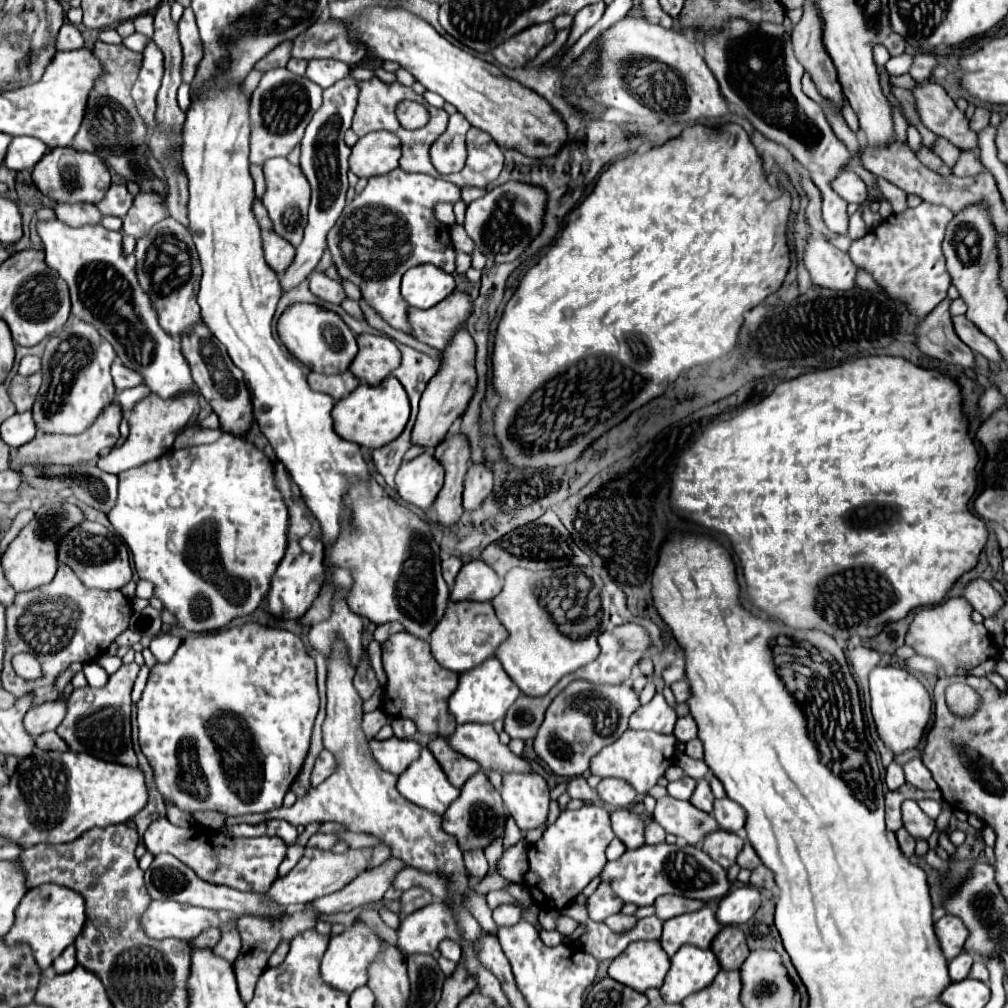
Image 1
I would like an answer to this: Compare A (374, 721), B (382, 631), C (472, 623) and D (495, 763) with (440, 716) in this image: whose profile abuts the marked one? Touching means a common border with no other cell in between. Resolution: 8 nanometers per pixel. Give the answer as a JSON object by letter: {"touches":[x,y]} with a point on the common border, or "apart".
{"A":{"touches":[386,712]},"B":{"touches":[391,636]},"C":{"touches":[438,662]},"D":{"touches":[451,731]}}

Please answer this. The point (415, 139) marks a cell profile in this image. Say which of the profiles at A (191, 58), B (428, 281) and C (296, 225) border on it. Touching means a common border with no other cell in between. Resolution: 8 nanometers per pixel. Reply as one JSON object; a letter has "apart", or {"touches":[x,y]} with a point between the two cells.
{"A":"apart","B":"apart","C":"apart"}

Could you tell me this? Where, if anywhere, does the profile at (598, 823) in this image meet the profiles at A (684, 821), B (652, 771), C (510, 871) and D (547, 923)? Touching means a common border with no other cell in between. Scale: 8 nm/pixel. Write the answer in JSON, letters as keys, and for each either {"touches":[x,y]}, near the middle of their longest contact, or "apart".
{"A":"apart","B":"apart","C":{"touches":[524,876]},"D":{"touches":[549,910]}}

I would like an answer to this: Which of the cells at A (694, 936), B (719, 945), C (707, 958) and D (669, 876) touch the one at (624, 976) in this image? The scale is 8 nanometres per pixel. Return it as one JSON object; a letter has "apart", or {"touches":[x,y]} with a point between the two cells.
{"A":{"touches":[664,950]},"B":"apart","C":{"touches":[666,974]},"D":"apart"}

